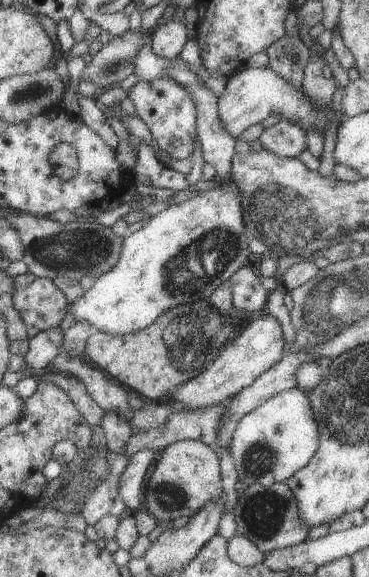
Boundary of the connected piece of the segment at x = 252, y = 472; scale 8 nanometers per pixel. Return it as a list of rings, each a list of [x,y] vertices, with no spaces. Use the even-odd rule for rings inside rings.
[[[293,387],[274,394],[261,406],[243,416],[234,430],[229,450],[239,480],[249,486],[259,483],[261,486],[266,487],[273,483],[286,481],[293,476],[293,473],[297,473],[300,468],[303,468],[317,450],[319,441],[319,425],[314,419],[309,394],[299,387]]]

